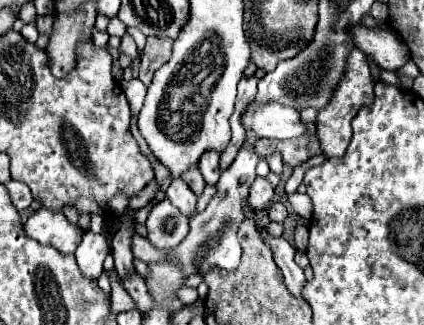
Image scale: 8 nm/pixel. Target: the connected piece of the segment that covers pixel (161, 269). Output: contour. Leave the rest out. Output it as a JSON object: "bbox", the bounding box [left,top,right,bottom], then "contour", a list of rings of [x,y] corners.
{"bbox":[146,262,184,300],"contour":[[[160,262],[160,264],[148,264],[150,266],[150,276],[146,278],[148,290],[154,300],[164,300],[164,298],[176,298],[176,290],[184,282],[184,274],[174,264]]]}

